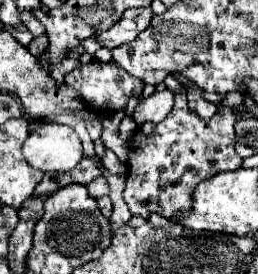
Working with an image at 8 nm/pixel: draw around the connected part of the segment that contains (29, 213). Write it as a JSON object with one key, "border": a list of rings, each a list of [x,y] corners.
{"border":[[[29,198],[27,206],[23,206],[23,210],[19,210],[19,218],[21,220],[39,220],[43,216],[43,198]]]}

